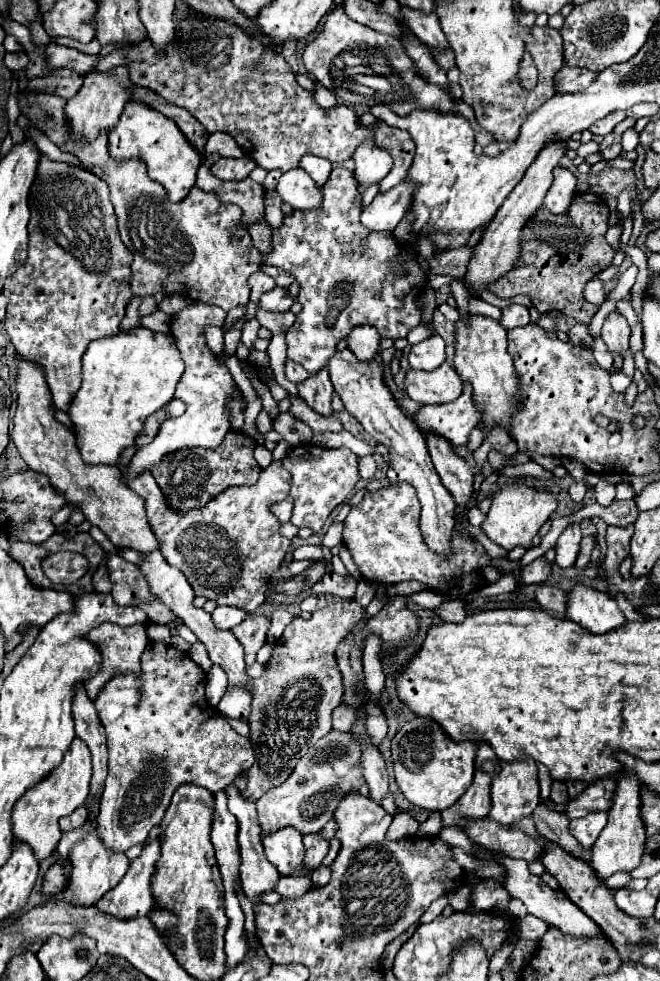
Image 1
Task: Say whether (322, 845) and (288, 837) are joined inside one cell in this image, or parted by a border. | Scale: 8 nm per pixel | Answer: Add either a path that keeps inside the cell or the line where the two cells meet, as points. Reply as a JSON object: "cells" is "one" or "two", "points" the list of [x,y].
{"cells":"two","points":[[304,835],[303,844],[306,848],[305,857],[302,861],[302,871],[304,874]]}

